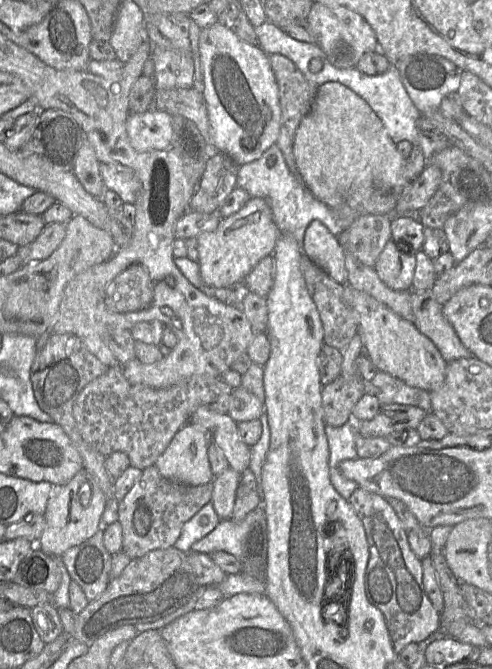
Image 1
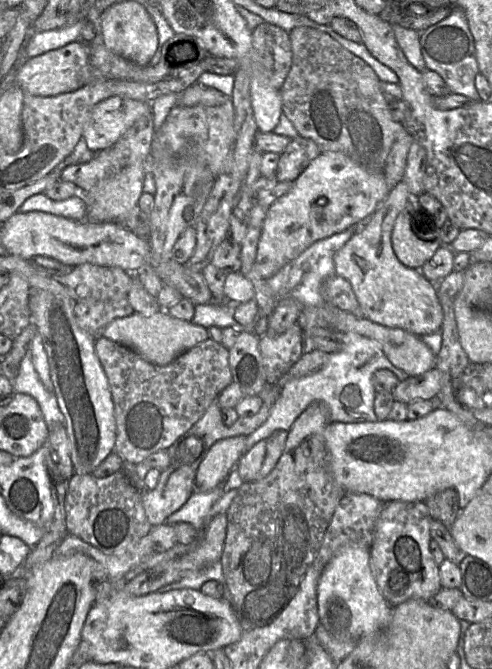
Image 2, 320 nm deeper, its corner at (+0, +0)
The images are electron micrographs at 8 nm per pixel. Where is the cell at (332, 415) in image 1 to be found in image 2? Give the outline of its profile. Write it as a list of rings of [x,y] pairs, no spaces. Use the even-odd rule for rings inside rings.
[[[320,402],[311,404],[302,414],[296,419],[291,429],[288,431],[288,438],[285,449],[275,468],[271,473],[260,481],[252,481],[242,483],[238,490],[238,495],[232,501],[229,509],[226,512],[227,516],[227,531],[224,542],[223,552],[220,559],[223,574],[232,595],[237,612],[240,612],[254,628],[265,627],[272,624],[284,611],[293,597],[299,590],[301,581],[303,580],[309,566],[314,561],[318,550],[321,547],[325,531],[333,517],[335,509],[343,496],[347,495],[343,488],[334,479],[330,470],[330,454],[328,452],[324,439],[324,431],[331,423],[327,407]]]

